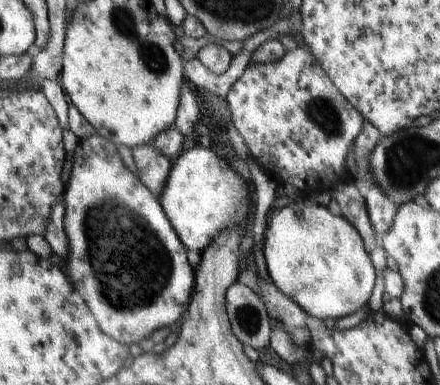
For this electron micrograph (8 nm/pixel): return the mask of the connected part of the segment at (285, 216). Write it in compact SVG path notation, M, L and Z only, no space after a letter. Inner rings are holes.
M299 200L281 209L273 208L267 213L262 246L269 280L311 317L325 321L365 312L375 285L375 270L361 235L342 215L333 215L327 206L312 200Z

